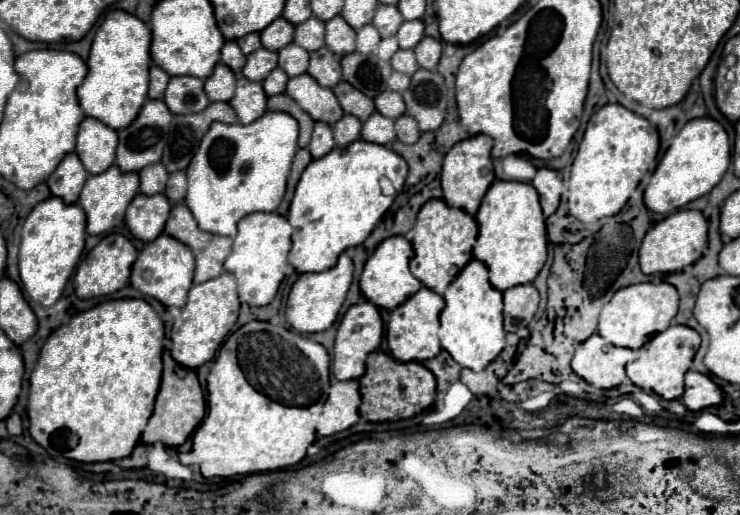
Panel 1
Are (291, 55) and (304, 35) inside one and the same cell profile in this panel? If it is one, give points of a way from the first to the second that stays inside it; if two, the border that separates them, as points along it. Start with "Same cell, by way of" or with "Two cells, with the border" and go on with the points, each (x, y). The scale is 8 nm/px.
Two cells, with the border (294, 42), (297, 45), (303, 47), (303, 49), (306, 49), (310, 54)

